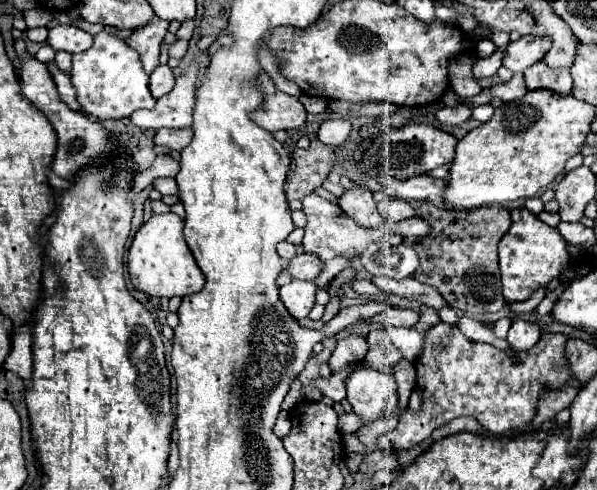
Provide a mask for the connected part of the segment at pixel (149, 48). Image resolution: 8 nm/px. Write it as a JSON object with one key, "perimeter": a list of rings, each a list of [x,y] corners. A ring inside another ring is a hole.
{"perimeter":[[[153,18],[153,22],[149,22],[145,28],[133,30],[133,34],[125,40],[133,50],[139,52],[143,70],[147,74],[151,74],[159,64],[159,48],[161,48],[163,36],[167,34],[167,26],[169,22],[161,18]]]}

